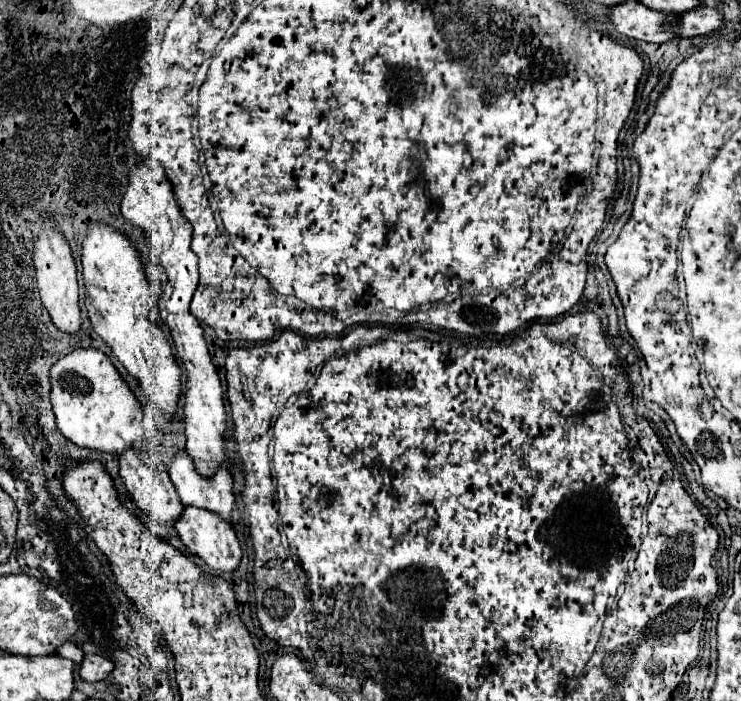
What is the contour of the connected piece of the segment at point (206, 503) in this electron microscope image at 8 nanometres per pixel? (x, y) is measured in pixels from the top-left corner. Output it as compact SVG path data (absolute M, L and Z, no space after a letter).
M178 449L174 453L168 473L184 505L210 509L224 519L232 517L236 499L232 493L232 477L226 465L214 471L214 475L204 477L198 475L194 467L194 459L190 459L190 453L186 449Z

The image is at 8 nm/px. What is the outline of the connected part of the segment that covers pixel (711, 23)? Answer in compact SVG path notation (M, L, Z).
M698 7L678 15L678 37L706 35L722 25L722 15L710 7Z

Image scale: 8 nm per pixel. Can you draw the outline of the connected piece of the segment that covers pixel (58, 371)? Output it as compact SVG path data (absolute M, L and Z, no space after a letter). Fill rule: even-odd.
M76 347L72 353L60 357L50 369L50 383L56 425L78 447L120 455L142 441L140 401L100 349Z

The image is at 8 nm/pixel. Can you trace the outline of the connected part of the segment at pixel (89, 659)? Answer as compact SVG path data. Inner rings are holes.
M84 655L82 663L80 663L80 677L88 683L96 683L96 681L106 679L112 669L114 669L112 661L104 659L100 655Z

